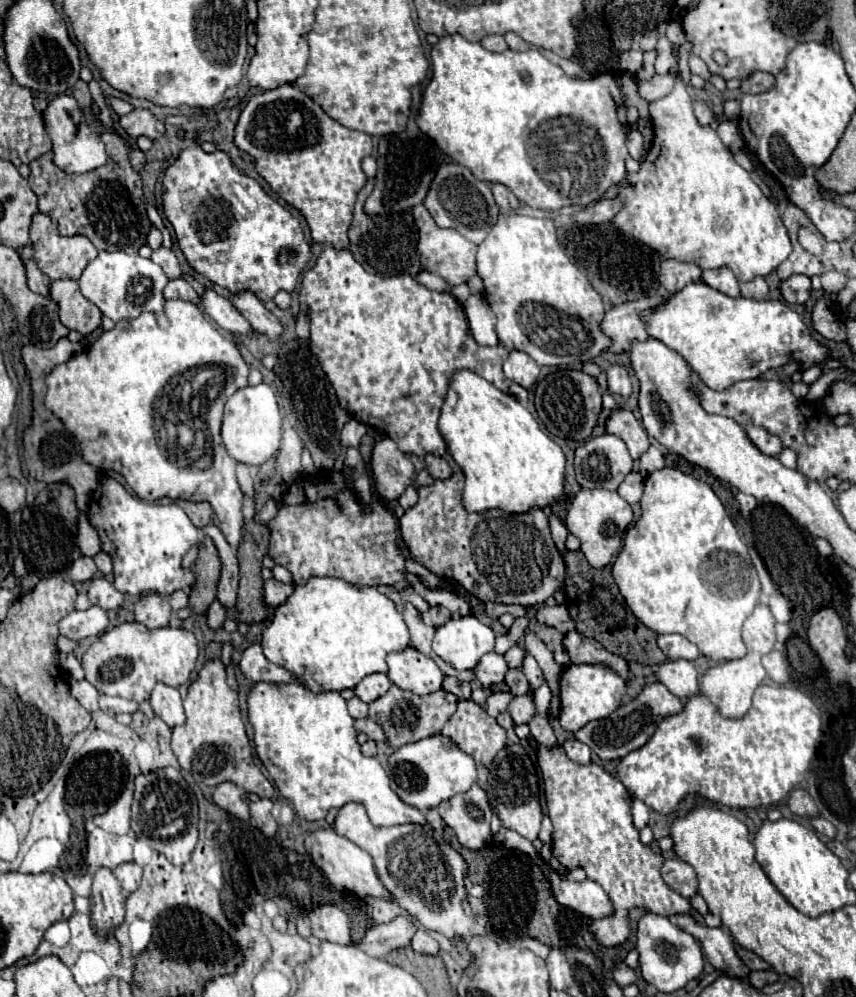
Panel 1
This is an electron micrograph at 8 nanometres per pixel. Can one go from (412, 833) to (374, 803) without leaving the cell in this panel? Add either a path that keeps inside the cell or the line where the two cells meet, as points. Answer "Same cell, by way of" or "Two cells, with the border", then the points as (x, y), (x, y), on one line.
Two cells, with the border (338, 809), (343, 808), (345, 804), (361, 803), (369, 815), (369, 820), (378, 827), (410, 823), (426, 825), (426, 823)

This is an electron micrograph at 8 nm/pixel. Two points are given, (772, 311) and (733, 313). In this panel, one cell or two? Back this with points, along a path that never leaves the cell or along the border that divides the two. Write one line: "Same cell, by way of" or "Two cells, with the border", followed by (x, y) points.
Same cell, by way of (758, 327)

